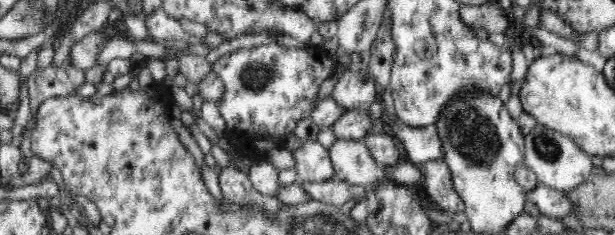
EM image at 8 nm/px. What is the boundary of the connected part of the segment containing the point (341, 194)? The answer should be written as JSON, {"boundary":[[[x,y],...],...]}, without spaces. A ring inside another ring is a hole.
{"boundary":[[[334,175],[322,183],[309,183],[309,181],[299,181],[302,185],[302,190],[312,200],[330,202],[331,205],[341,207],[348,201],[360,196],[363,188],[353,186],[347,181],[341,180]]]}

